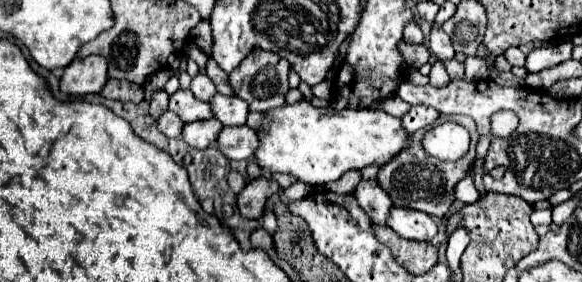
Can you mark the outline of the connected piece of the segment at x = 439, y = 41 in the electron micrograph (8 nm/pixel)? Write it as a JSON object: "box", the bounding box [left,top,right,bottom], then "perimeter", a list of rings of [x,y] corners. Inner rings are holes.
{"box":[431,28,455,60],"perimeter":[[[433,28],[433,30],[431,30],[431,52],[433,52],[439,60],[451,60],[453,54],[455,54],[449,36],[447,36],[443,30],[439,30],[439,28]]]}

